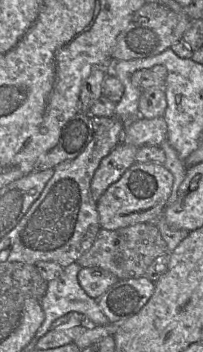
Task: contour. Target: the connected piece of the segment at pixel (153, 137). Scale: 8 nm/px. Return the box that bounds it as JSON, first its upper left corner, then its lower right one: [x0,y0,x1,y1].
[122,117,167,148]

